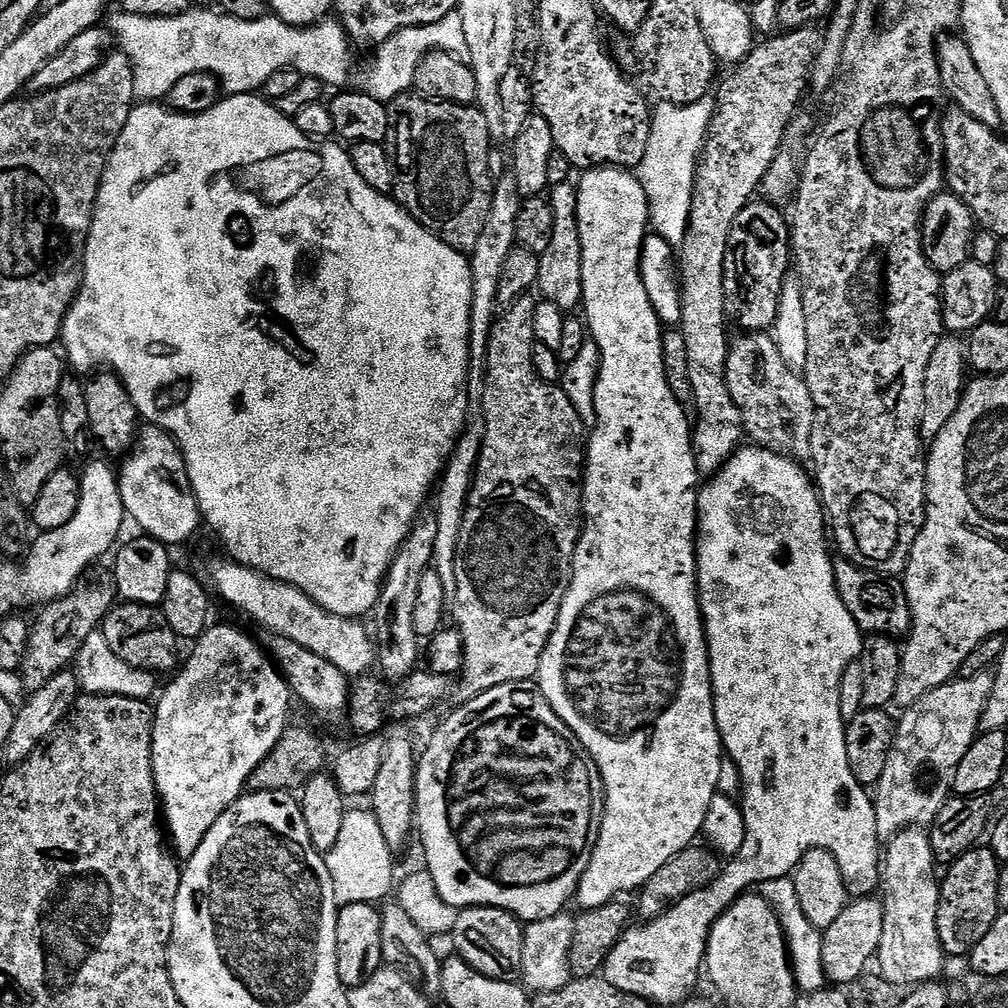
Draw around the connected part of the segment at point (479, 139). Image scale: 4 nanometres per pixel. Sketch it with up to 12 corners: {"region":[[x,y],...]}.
{"region":[[396,97],[394,199],[471,253],[494,193],[476,106]]}

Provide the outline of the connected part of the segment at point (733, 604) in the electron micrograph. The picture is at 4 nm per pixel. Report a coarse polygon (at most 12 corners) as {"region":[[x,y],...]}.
{"region":[[790,456],[696,498],[712,701],[740,853],[629,927],[618,990],[683,1005],[741,895],[821,848],[881,883],[846,758],[865,633]]}

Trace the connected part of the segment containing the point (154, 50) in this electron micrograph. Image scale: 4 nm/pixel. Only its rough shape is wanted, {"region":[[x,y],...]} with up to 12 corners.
{"region":[[189,10],[121,15],[137,101],[215,76],[234,96],[283,68],[347,82],[339,19],[296,28]]}

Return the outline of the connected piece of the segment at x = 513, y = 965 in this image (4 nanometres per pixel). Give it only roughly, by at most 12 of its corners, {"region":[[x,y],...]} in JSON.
{"region":[[461,909],[457,957],[484,977],[521,977],[525,931],[511,912]]}

